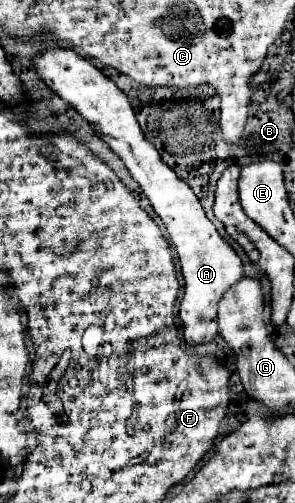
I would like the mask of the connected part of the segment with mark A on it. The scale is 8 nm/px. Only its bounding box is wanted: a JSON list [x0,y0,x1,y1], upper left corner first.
[36,46,244,344]

